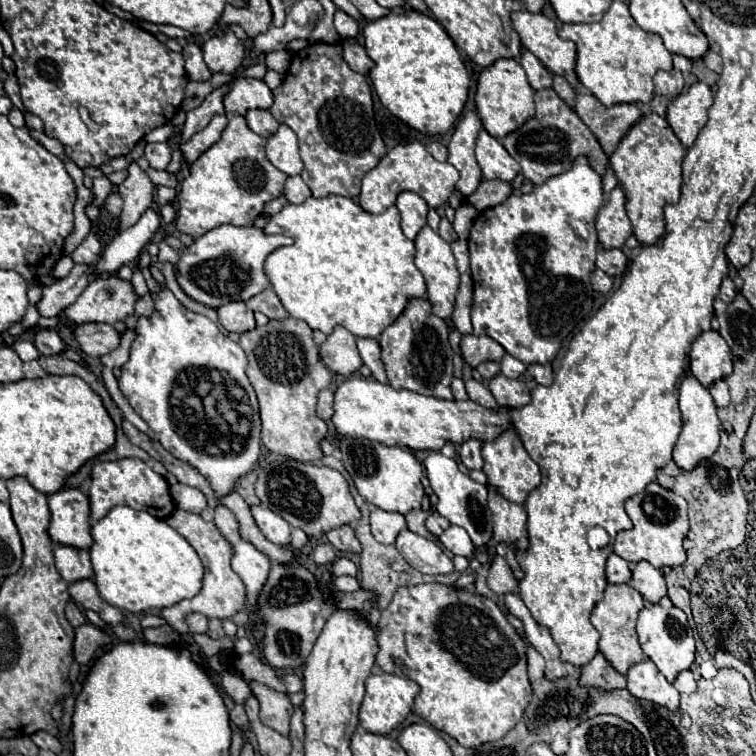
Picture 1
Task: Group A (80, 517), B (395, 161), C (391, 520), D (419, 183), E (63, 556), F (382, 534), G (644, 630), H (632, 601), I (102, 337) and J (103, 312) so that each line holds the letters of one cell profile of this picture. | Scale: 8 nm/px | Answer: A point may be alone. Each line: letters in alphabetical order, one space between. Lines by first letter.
A
B D
C F
E
G
H
I
J

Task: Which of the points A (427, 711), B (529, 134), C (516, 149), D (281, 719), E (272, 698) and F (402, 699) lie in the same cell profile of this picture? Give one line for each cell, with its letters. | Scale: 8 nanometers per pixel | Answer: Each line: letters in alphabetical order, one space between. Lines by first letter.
A
B C
D E
F

